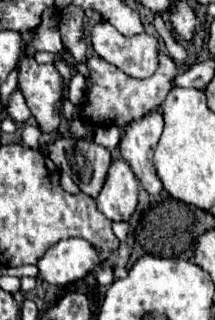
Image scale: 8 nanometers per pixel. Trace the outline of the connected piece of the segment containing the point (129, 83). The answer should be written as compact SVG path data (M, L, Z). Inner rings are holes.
M160 52L160 66L152 78L136 80L120 72L116 66L104 62L98 56L92 56L88 60L90 68L90 78L88 78L88 94L86 102L82 106L84 120L90 124L116 124L116 126L126 126L128 122L142 118L144 114L160 108L162 100L172 88L172 80L178 74L178 68L172 58L168 58L164 52Z

